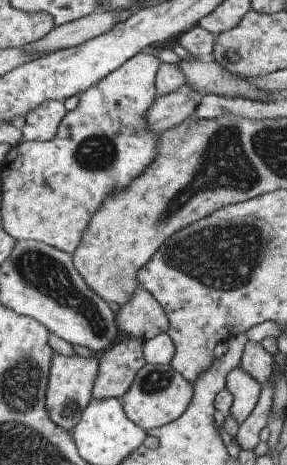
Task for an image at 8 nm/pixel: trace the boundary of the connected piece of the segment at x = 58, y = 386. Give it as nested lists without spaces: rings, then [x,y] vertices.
[[[52,354],[50,365],[48,368],[47,388],[45,389],[45,408],[48,417],[63,430],[70,432],[73,425],[78,423],[82,409],[87,406],[91,396],[91,389],[97,372],[97,355],[93,354],[89,357],[81,357],[77,354],[63,356],[60,354]]]

